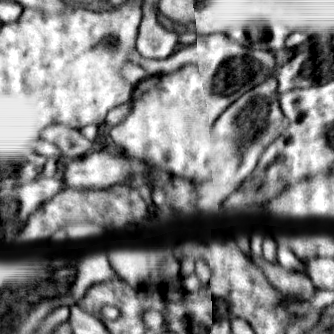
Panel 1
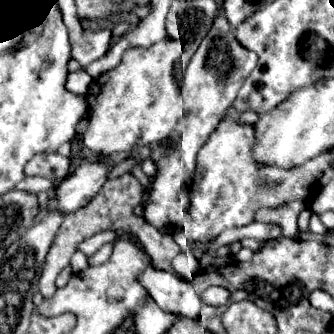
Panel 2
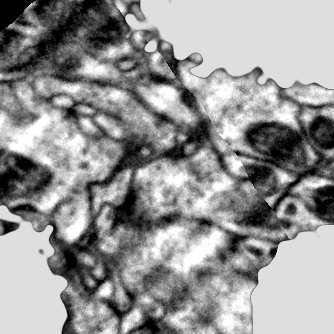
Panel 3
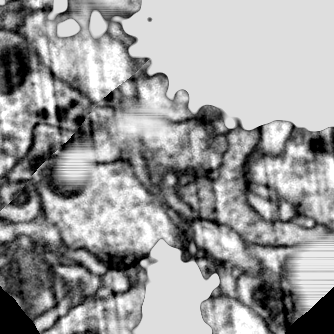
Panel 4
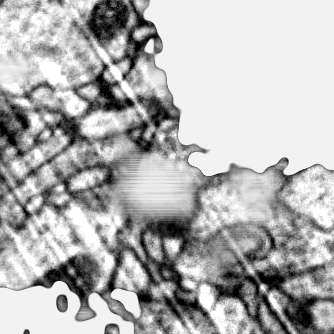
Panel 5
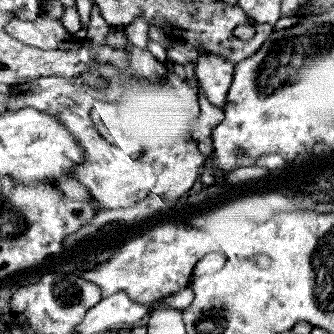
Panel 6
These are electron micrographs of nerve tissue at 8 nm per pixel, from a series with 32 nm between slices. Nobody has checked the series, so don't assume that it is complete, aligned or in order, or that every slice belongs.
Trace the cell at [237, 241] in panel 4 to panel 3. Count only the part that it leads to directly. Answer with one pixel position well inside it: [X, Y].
[165, 100]

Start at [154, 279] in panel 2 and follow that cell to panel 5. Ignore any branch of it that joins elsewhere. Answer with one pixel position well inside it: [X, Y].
[131, 281]

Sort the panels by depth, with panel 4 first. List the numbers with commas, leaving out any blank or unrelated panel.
4, 2, 1, 3, 6, 5

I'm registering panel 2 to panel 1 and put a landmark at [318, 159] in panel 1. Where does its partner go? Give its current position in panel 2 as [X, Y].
[296, 74]

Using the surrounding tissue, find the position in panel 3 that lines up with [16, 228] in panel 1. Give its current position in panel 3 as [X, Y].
[61, 75]

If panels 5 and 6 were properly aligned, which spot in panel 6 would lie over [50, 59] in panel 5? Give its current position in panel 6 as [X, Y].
[251, 250]

